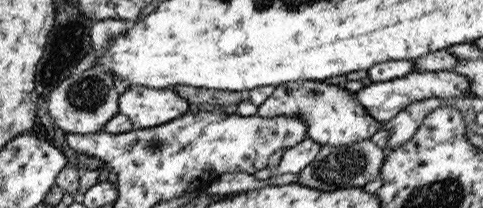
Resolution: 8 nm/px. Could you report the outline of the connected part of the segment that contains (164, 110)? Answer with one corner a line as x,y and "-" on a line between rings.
130,85
119,95
119,112
127,116
133,129
168,124
189,112
190,103
170,89

